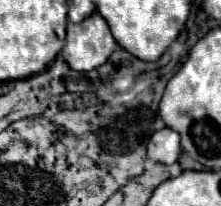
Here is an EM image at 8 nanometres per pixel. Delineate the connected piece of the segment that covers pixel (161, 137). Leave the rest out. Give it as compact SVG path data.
M163 128L149 138L147 156L151 160L161 164L175 164L179 154L181 154L181 146L179 146L179 134L175 130Z

